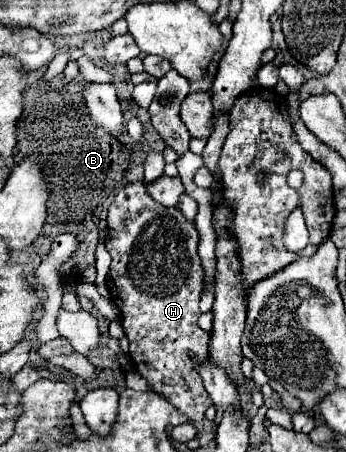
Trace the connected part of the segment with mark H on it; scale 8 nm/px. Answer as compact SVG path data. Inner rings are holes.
M131 182L127 184L123 190L117 192L113 204L109 206L109 214L107 214L107 228L113 232L111 234L111 240L105 242L105 248L107 252L111 254L111 268L109 268L109 274L107 274L107 286L111 290L111 300L113 304L119 308L119 314L121 314L121 326L125 330L125 336L129 338L129 360L133 364L133 368L149 382L151 390L161 394L165 400L169 400L171 404L175 404L190 421L201 422L205 418L205 410L213 404L209 394L205 394L205 386L201 382L201 374L197 374L197 368L193 366L191 362L191 354L199 356L199 358L205 358L209 354L209 332L203 332L199 326L197 326L197 320L199 320L199 300L201 300L201 292L203 292L203 268L201 268L201 260L199 260L199 254L197 254L197 244L199 244L199 234L197 234L197 228L193 222L189 222L183 212L177 208L177 206L161 206L159 202L155 202L147 192L145 192L145 184L143 182Z

